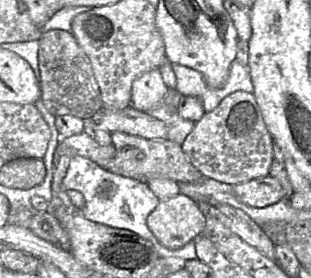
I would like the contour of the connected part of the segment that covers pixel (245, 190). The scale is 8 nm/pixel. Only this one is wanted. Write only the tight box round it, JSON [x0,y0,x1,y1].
[233,176,286,208]

